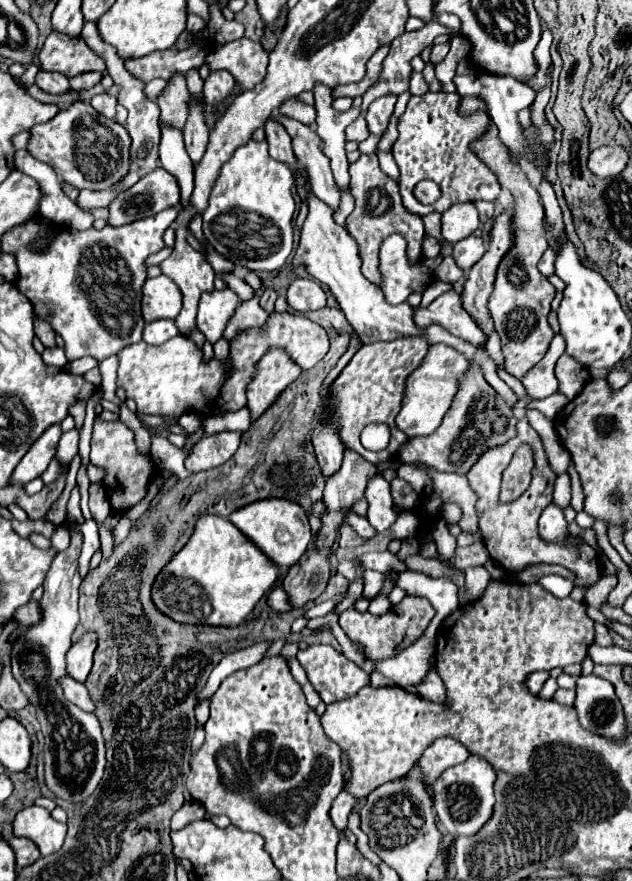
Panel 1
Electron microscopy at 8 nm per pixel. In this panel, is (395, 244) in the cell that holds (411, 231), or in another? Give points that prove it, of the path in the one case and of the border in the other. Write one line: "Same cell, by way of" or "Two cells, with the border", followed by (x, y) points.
Two cells, with the border (378, 266), (381, 244), (385, 238), (393, 234), (400, 234), (406, 239), (407, 254), (411, 262), (417, 262), (419, 258), (423, 258)

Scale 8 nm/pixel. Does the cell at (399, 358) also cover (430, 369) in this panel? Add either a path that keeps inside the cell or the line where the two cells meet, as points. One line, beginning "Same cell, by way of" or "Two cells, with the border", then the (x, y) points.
Two cells, with the border (410, 439), (395, 426), (395, 418), (401, 409), (406, 379), (423, 362), (429, 346)

